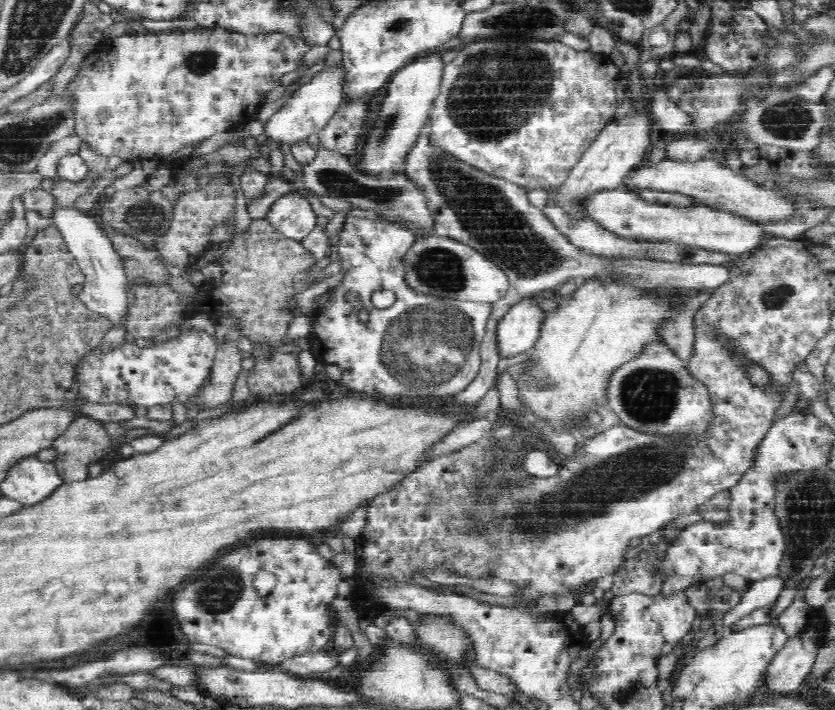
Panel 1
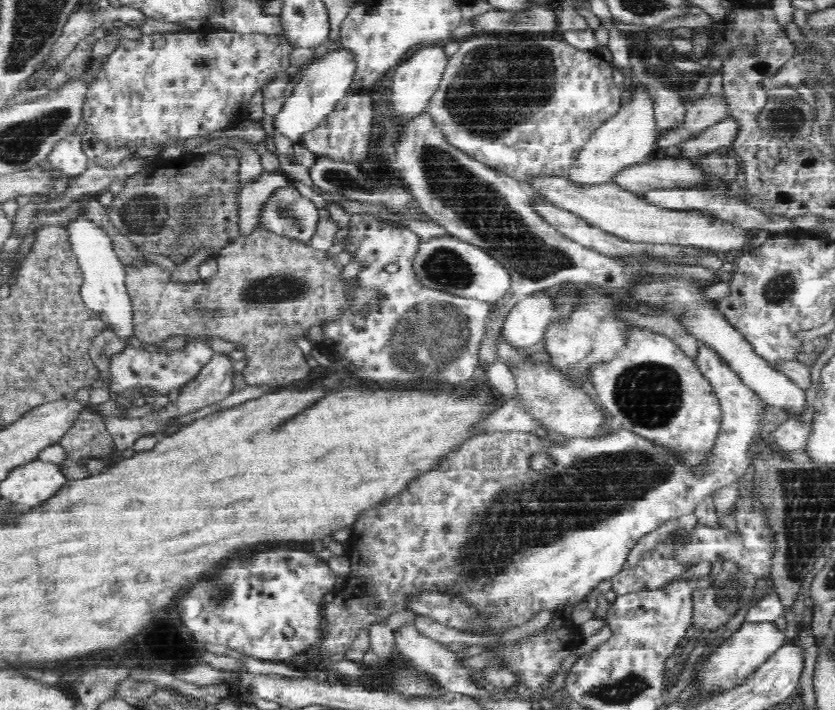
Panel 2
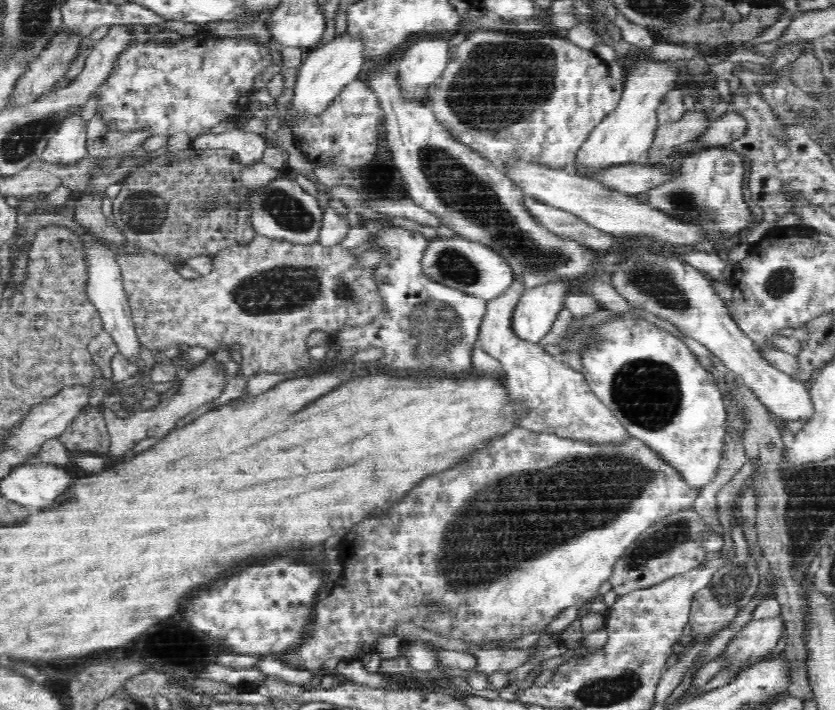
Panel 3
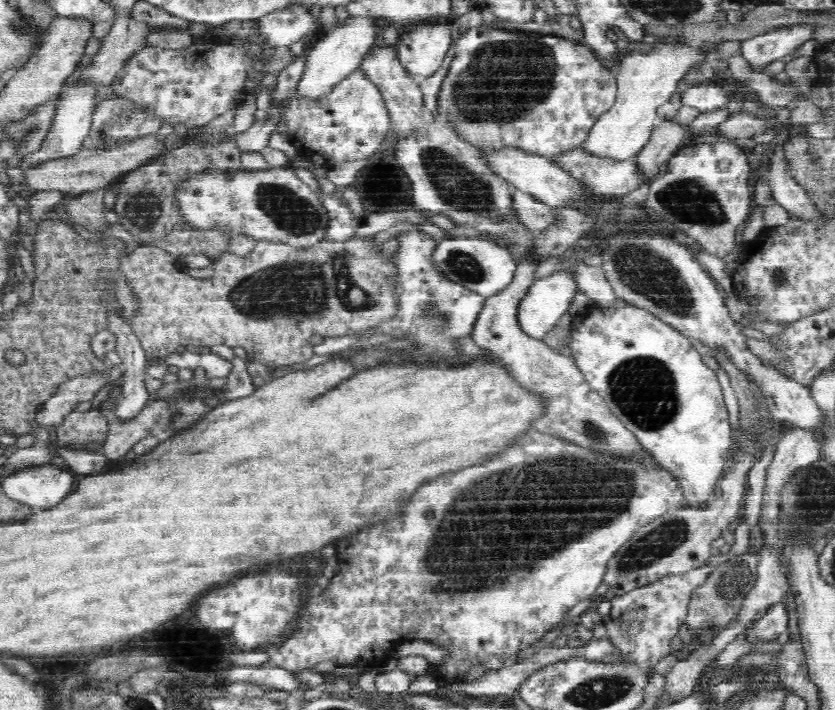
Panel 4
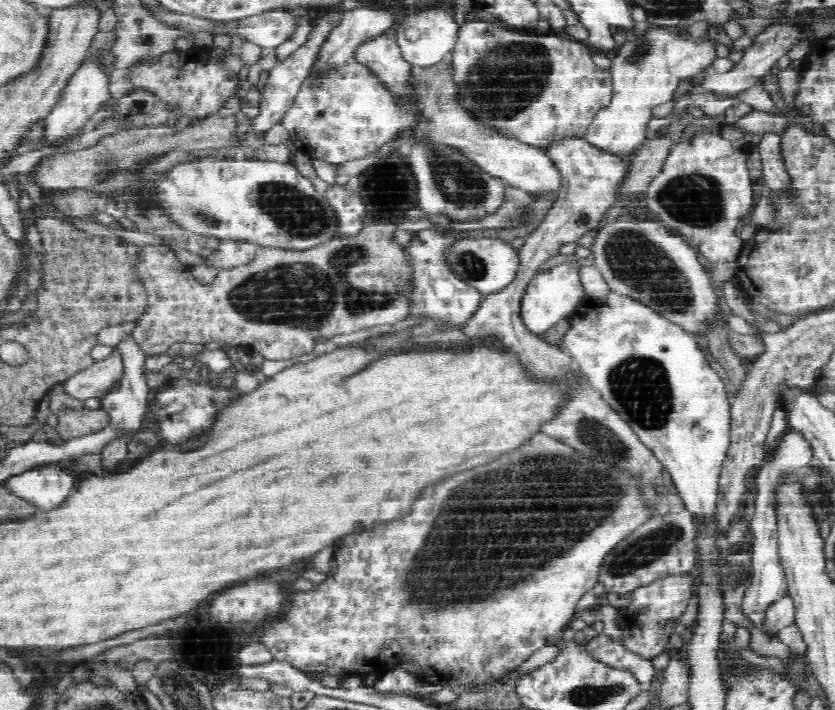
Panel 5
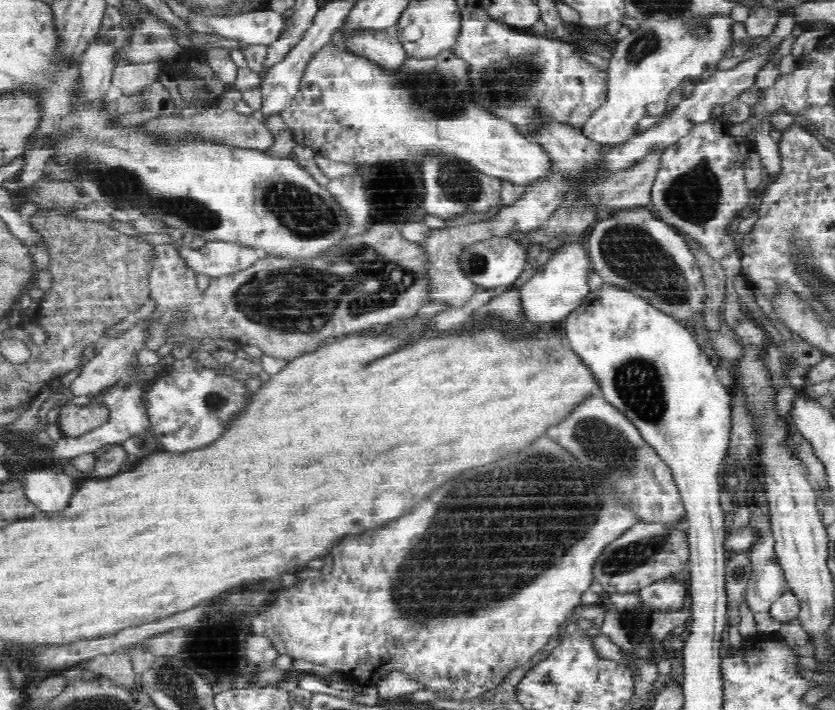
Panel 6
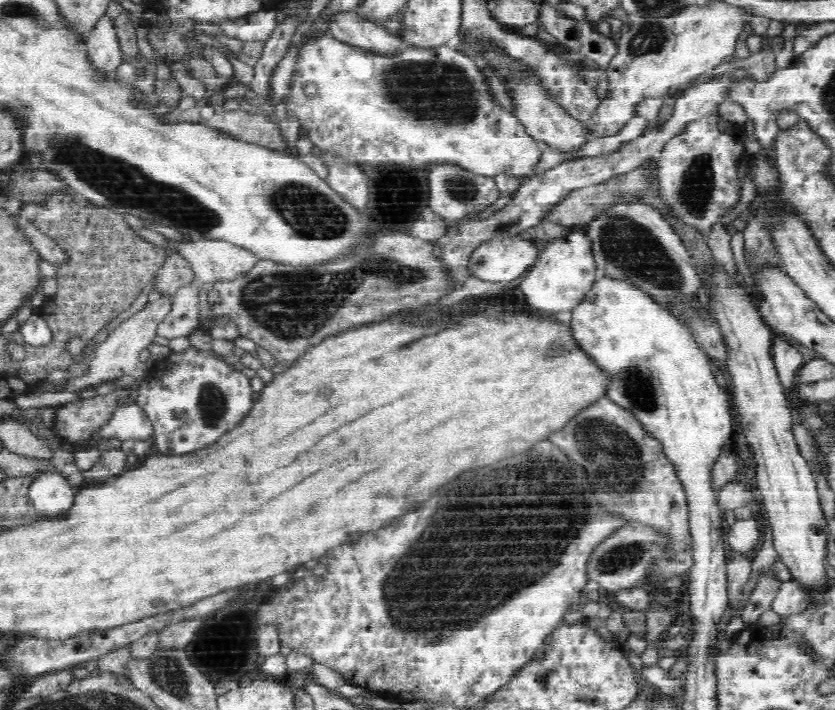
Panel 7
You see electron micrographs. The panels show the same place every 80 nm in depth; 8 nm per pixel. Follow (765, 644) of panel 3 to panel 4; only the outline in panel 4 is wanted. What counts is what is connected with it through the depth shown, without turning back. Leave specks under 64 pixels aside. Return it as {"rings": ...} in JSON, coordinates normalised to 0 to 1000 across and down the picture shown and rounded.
{"rings":[[[938,844],[925,851],[905,876],[901,876],[895,886],[895,897],[898,906],[905,899],[928,901],[931,894],[941,890],[945,885],[945,848]]]}

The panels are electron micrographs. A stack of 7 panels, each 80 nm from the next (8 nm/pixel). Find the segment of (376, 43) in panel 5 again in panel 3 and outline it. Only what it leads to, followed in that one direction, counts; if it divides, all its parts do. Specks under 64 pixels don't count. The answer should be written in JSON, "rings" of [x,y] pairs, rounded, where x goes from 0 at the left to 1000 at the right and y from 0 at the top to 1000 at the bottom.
{"rings":[[[462,77],[460,82],[440,89],[435,108],[451,132],[461,158],[460,189],[463,189],[471,228],[489,259],[490,277],[508,296],[531,308],[529,314],[546,325],[549,332],[569,337],[593,348],[612,370],[616,386],[626,386],[626,392],[631,393],[631,406],[637,406],[649,397],[659,397],[671,389],[692,393],[704,383],[722,380],[723,377],[715,372],[716,361],[710,354],[704,354],[691,339],[675,339],[672,332],[647,320],[632,303],[623,286],[626,272],[608,249],[604,248],[599,227],[584,225],[564,206],[546,196],[540,183],[522,166],[519,154],[505,146],[507,139],[503,141],[497,128],[487,127],[486,121],[483,121],[481,104],[478,103],[472,82],[473,77],[471,80]]]}

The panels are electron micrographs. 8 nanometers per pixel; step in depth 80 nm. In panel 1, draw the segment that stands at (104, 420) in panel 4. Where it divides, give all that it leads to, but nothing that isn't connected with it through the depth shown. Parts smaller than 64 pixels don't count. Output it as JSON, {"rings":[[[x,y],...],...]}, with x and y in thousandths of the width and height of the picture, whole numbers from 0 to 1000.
{"rings":[[[95,583],[77,613],[63,623],[62,631],[72,638],[63,654],[71,662],[77,680],[105,673],[105,656],[138,634],[138,620],[129,613],[123,597]]]}

